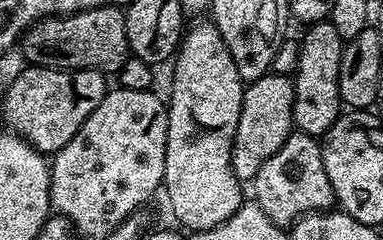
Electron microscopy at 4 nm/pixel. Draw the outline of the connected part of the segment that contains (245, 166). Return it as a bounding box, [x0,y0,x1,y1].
[230,72,294,183]

